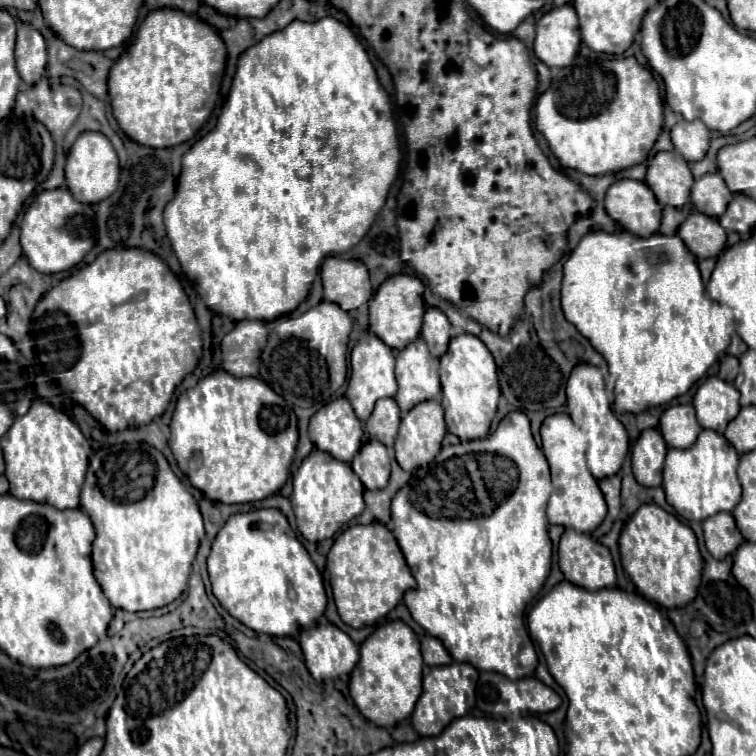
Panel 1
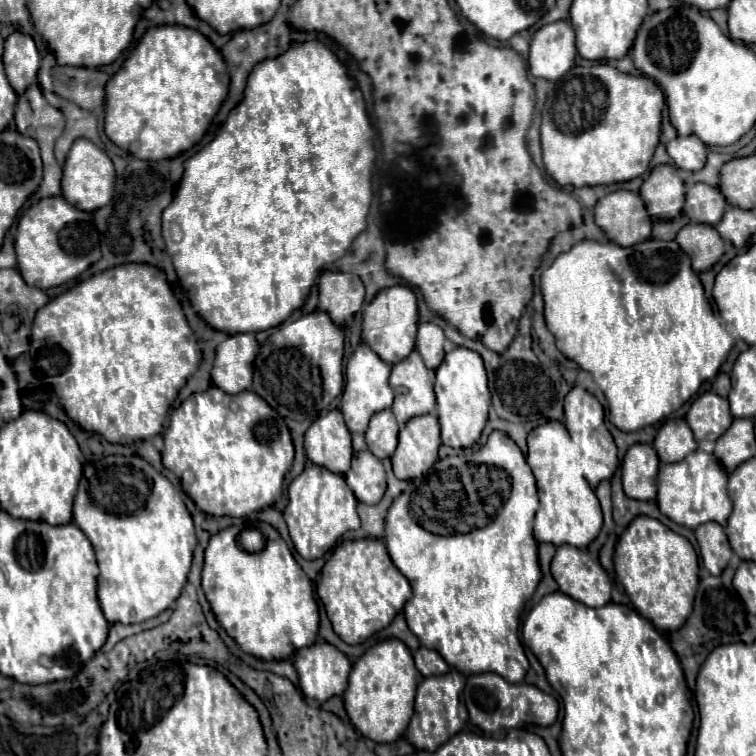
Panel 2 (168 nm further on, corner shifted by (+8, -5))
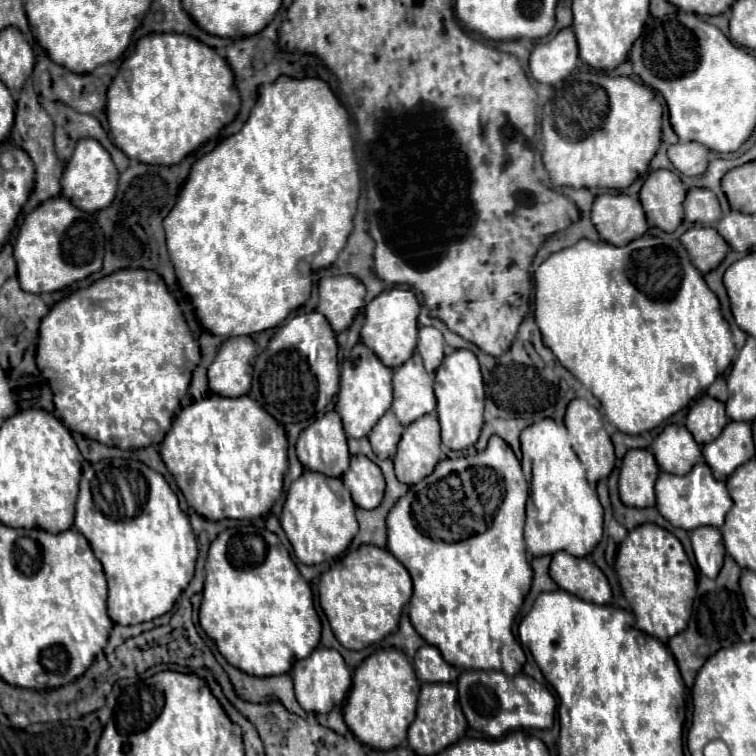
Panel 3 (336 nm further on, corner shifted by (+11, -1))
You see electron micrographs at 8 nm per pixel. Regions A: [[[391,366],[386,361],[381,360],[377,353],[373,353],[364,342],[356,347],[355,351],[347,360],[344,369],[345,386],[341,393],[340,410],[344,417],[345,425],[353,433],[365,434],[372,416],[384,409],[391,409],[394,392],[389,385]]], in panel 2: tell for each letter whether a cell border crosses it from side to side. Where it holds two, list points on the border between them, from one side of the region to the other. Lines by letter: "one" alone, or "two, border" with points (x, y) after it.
A: one

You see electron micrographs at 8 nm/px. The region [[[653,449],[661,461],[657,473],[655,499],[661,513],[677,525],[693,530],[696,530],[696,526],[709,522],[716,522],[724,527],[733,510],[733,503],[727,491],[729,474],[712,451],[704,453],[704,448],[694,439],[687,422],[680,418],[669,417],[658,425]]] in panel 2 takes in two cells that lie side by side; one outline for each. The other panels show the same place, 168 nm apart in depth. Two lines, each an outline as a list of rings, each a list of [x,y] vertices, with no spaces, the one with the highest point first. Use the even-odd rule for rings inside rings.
[[[669,417],[658,425],[653,449],[656,450],[661,464],[679,462],[699,447],[701,444],[694,439],[685,420]]]
[[[699,447],[679,462],[669,462],[659,465],[657,473],[656,504],[665,517],[669,517],[677,525],[696,530],[696,526],[716,522],[725,526],[732,513],[733,503],[727,491],[729,474],[722,464],[714,457],[712,451],[704,453]]]

